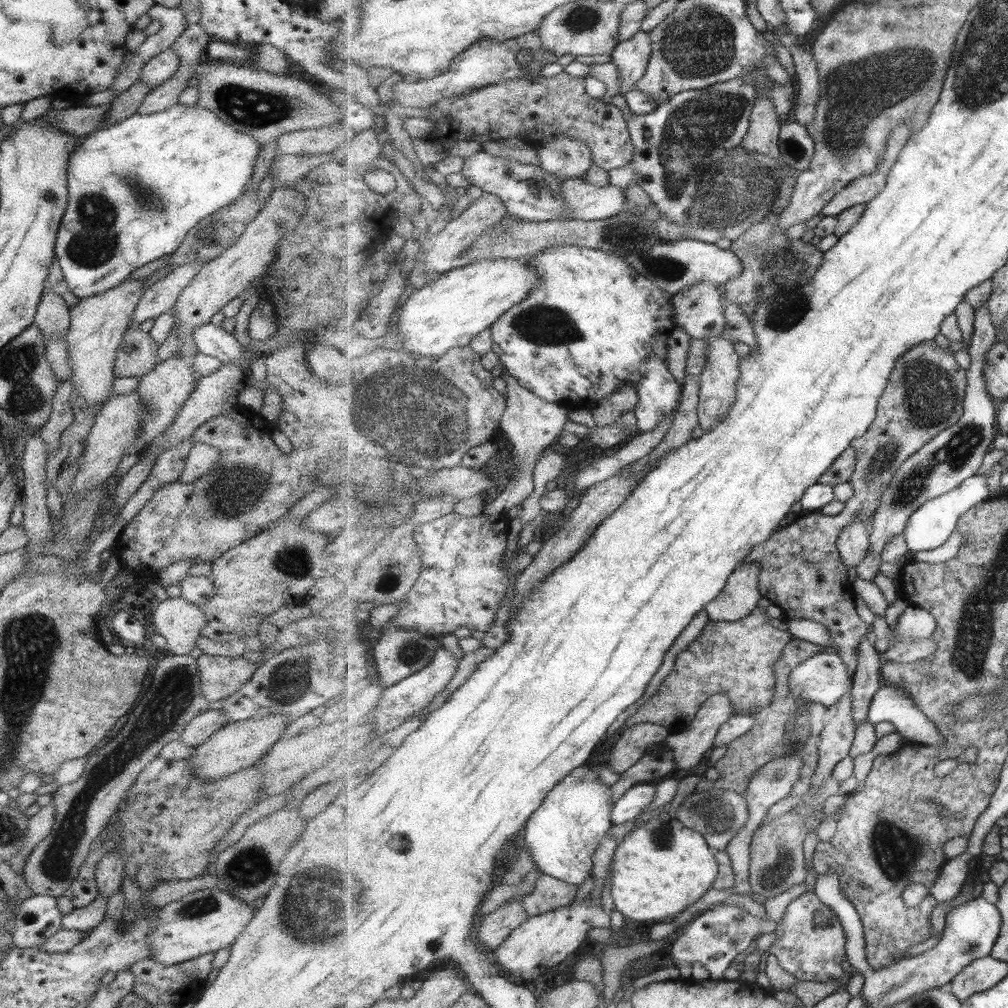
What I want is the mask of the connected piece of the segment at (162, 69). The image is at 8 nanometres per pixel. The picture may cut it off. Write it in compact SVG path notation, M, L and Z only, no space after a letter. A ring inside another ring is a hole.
M166 48L164 52L156 54L154 58L150 58L142 71L141 82L148 86L162 86L173 81L174 76L180 66L179 56L172 50Z

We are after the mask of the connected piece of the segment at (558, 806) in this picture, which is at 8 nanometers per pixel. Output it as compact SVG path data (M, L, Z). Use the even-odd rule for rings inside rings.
M595 762L574 770L548 795L547 802L527 825L526 845L542 873L566 883L582 886L595 870L595 855L602 842L615 826L612 812L614 790L599 776L600 766Z

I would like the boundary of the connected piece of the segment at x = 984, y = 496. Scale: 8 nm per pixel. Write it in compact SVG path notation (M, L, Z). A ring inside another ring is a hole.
M976 475L964 482L960 488L923 504L922 508L912 515L906 530L910 550L916 553L920 550L934 550L936 547L944 546L958 530L960 519L964 514L978 504L990 500L992 488L988 485L988 480L985 475Z

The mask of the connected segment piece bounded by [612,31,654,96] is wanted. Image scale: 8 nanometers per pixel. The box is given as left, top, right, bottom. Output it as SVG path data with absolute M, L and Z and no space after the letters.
M640 31L634 38L621 42L612 56L622 72L622 93L636 89L636 84L644 78L654 54L651 32Z

